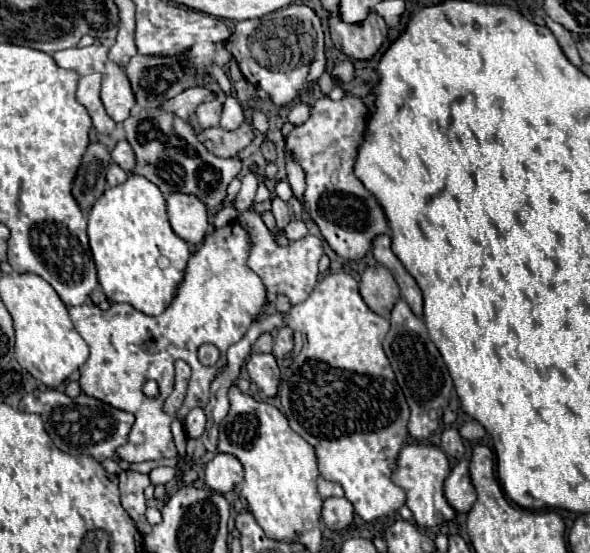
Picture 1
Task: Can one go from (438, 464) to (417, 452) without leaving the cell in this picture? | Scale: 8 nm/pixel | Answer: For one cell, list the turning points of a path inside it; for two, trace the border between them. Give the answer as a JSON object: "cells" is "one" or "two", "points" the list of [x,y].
{"cells":"one","points":[[424,466]]}

